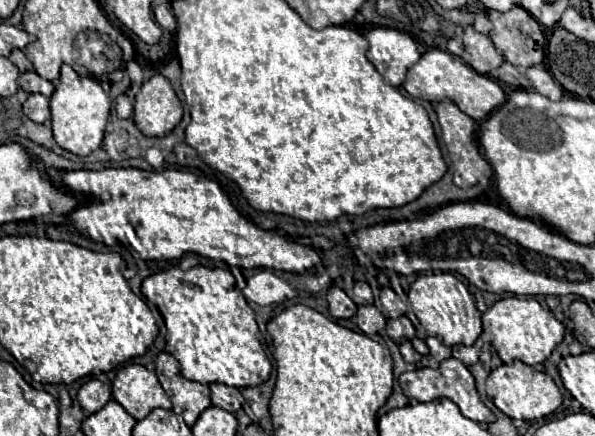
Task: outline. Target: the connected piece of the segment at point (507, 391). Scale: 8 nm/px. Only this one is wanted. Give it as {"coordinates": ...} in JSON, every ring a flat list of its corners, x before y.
{"coordinates":[[515,360,511,366,503,364,501,368,493,370,487,378,487,396,491,396,493,404,507,414,509,418,519,418,519,420,539,420,549,414,553,414,561,402,561,390,553,382,553,378,545,372,537,372,531,366,523,364,521,360]]}

